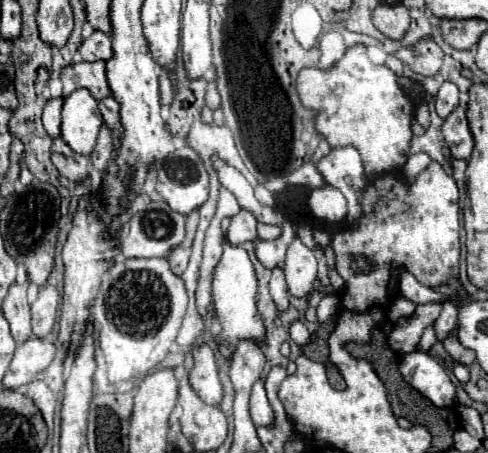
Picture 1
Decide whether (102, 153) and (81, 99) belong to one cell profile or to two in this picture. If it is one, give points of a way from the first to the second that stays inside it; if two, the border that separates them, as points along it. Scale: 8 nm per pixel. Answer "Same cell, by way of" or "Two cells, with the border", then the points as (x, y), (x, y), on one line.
Two cells, with the border (90, 157), (91, 153), (94, 151), (94, 148), (96, 147), (98, 134), (100, 133), (100, 130), (103, 128), (103, 125), (105, 125)

